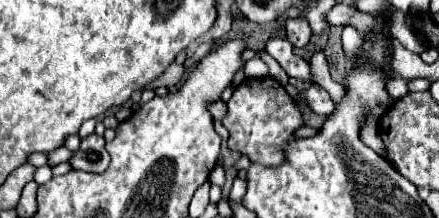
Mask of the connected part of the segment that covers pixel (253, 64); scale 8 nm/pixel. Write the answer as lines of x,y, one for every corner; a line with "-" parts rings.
252,58
244,64
244,74
246,78
264,78
268,76
268,68
260,58

